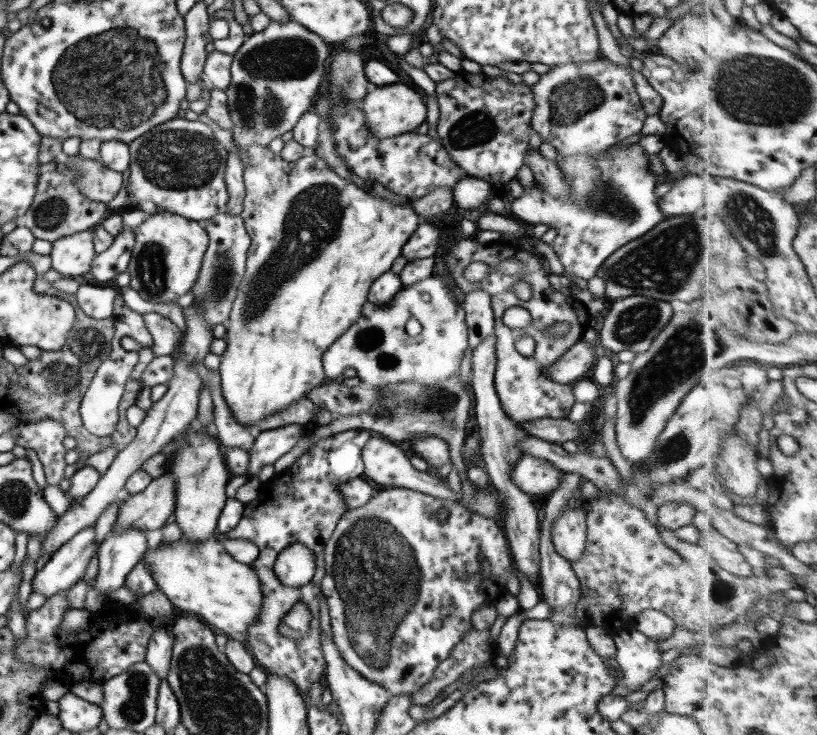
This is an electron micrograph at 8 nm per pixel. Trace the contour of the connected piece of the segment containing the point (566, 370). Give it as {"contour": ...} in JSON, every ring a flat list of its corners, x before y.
{"contour":[[584,340,573,344,555,363,545,368,545,376,560,384,573,384,595,363,596,356]]}

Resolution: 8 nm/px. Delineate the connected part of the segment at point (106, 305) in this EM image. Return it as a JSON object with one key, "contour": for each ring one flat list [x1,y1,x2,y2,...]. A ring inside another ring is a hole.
{"contour":[[82,281,75,296,78,307,89,318,103,320,113,317,113,303,117,292,112,286,110,288,102,284,91,285]]}

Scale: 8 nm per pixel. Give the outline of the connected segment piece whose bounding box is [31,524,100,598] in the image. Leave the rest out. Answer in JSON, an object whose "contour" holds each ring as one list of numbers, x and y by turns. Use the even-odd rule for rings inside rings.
{"contour":[[95,524,81,530,53,553,41,570,36,571,31,590,46,598,69,590,77,580,82,580,86,567,99,546,96,542]]}

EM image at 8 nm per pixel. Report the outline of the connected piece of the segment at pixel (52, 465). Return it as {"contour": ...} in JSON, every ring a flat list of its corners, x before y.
{"contour":[[43,418,38,422,17,424,12,430,16,445,36,451,47,483,59,486,67,465,64,461,67,449,62,443,67,436,64,423,53,418]]}

